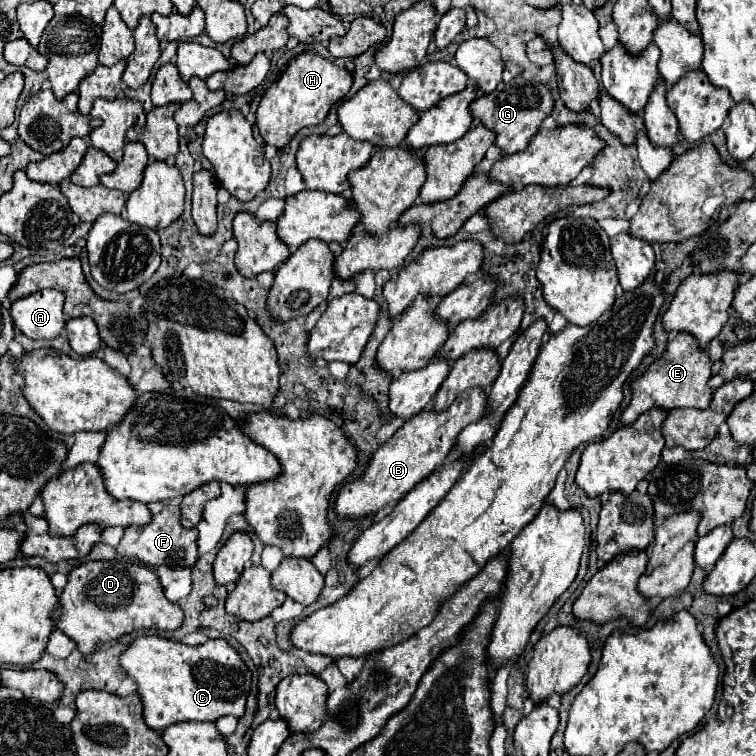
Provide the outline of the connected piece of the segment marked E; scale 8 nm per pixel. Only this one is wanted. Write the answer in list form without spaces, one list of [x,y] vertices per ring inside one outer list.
[[[680,331],[678,339],[670,339],[666,353],[662,359],[658,359],[654,365],[648,367],[648,371],[632,385],[632,401],[626,407],[622,415],[622,425],[634,423],[642,413],[650,411],[652,407],[664,407],[664,409],[674,409],[674,407],[694,407],[694,409],[708,409],[712,401],[712,389],[708,385],[712,377],[712,361],[706,351],[700,349],[698,341],[690,335]]]

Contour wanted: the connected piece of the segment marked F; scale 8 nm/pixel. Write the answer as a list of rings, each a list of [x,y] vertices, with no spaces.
[[[166,505],[158,515],[154,515],[152,523],[148,523],[144,527],[126,527],[124,537],[122,537],[120,545],[116,547],[116,551],[124,557],[134,557],[152,567],[160,567],[160,565],[194,567],[194,563],[198,559],[196,539],[198,539],[196,529],[184,529],[180,525],[180,507]]]

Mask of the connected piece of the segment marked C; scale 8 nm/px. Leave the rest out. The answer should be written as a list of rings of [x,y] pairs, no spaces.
[[[142,635],[122,653],[120,665],[136,681],[144,701],[144,721],[154,731],[182,721],[216,721],[222,715],[240,719],[244,715],[252,675],[238,651],[224,639],[190,647],[172,639]]]

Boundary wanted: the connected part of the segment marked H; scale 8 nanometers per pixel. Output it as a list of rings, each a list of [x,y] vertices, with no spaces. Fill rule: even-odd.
[[[304,51],[296,55],[288,63],[278,83],[274,83],[264,93],[258,105],[256,125],[260,129],[264,143],[282,149],[300,129],[308,125],[320,125],[326,119],[330,107],[348,95],[350,87],[352,87],[352,75],[344,67],[320,57],[314,51]]]

